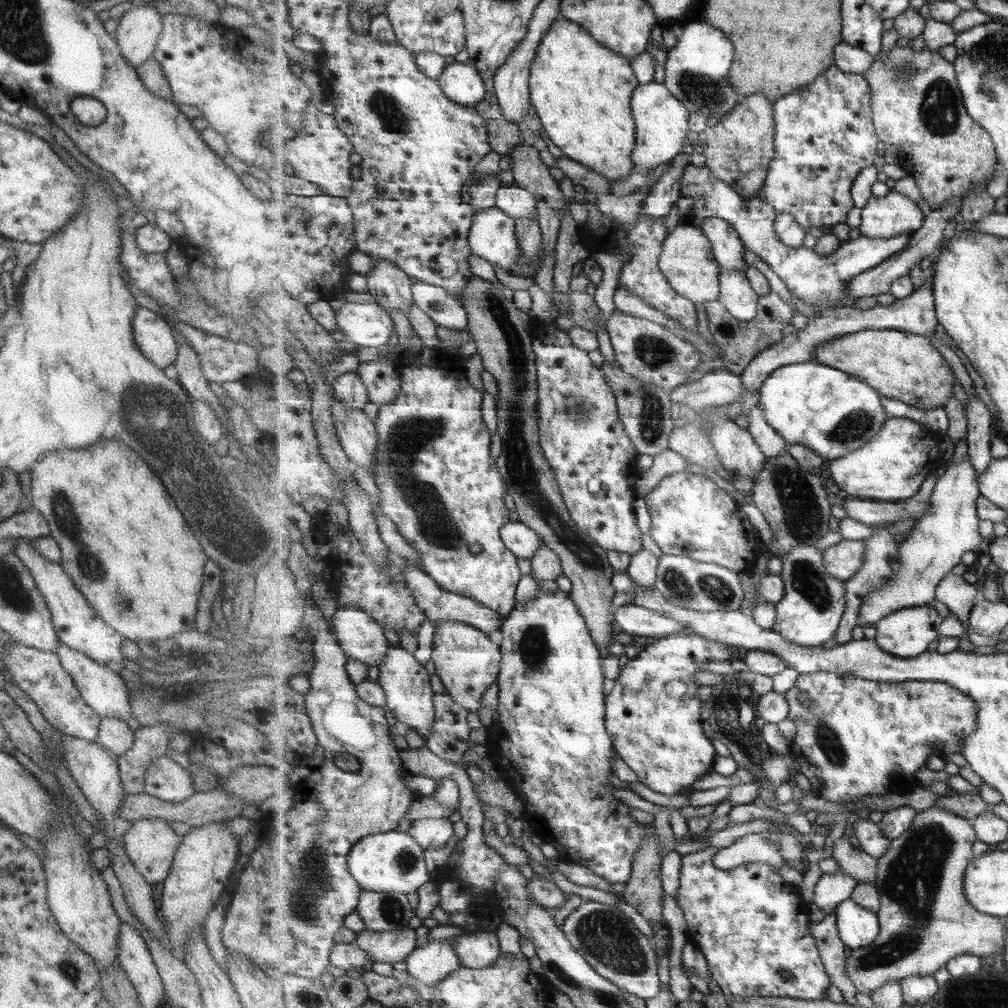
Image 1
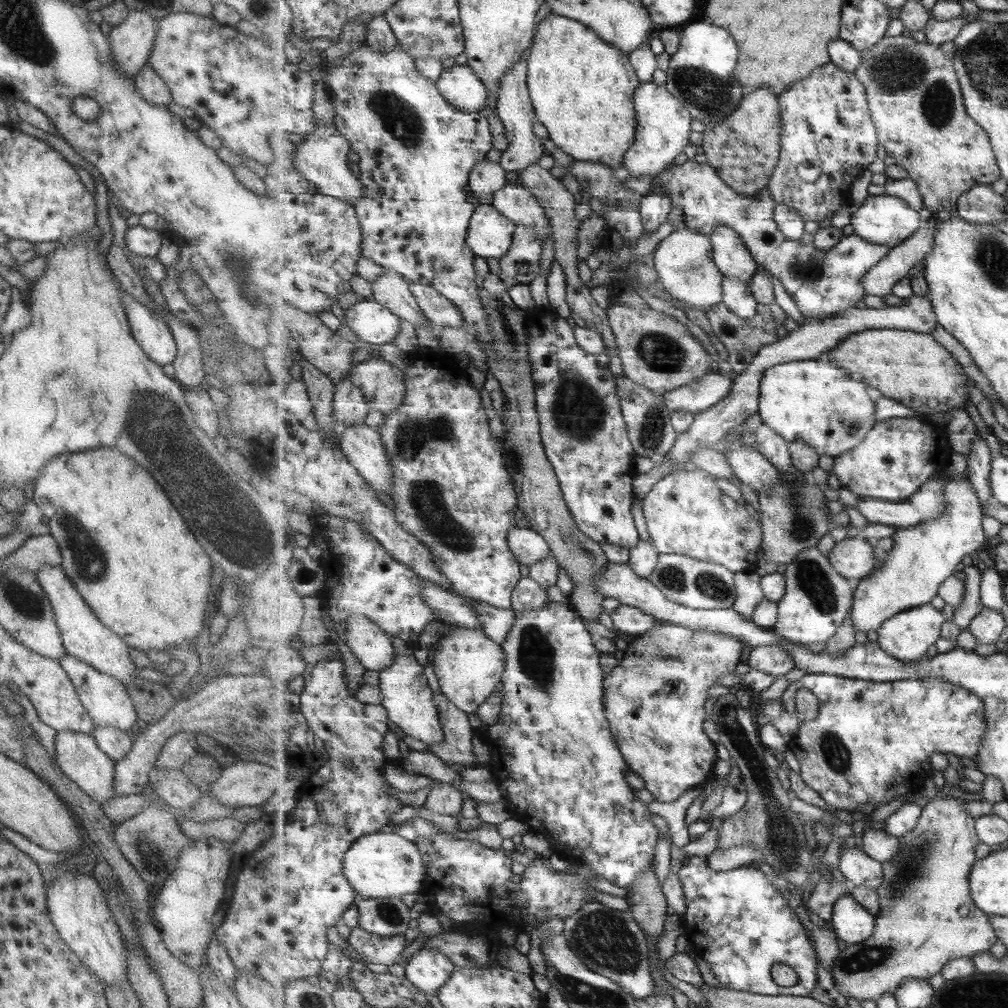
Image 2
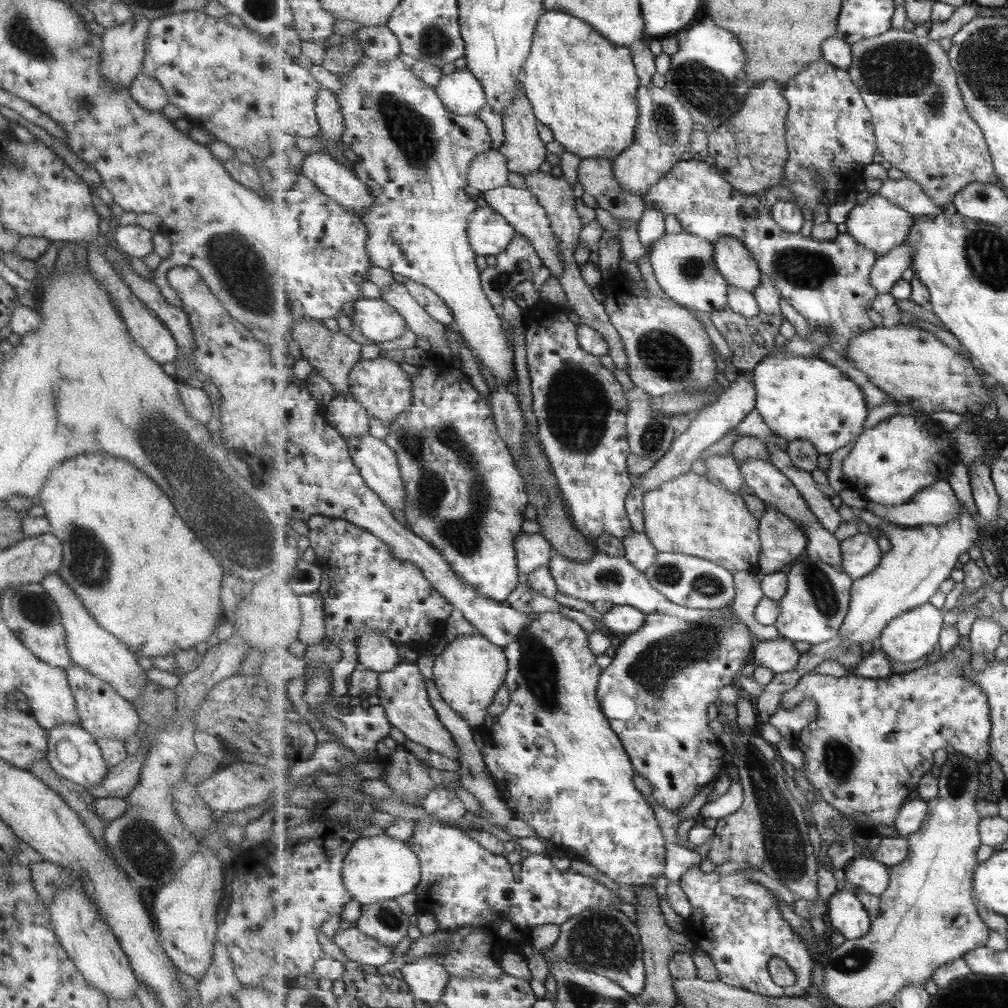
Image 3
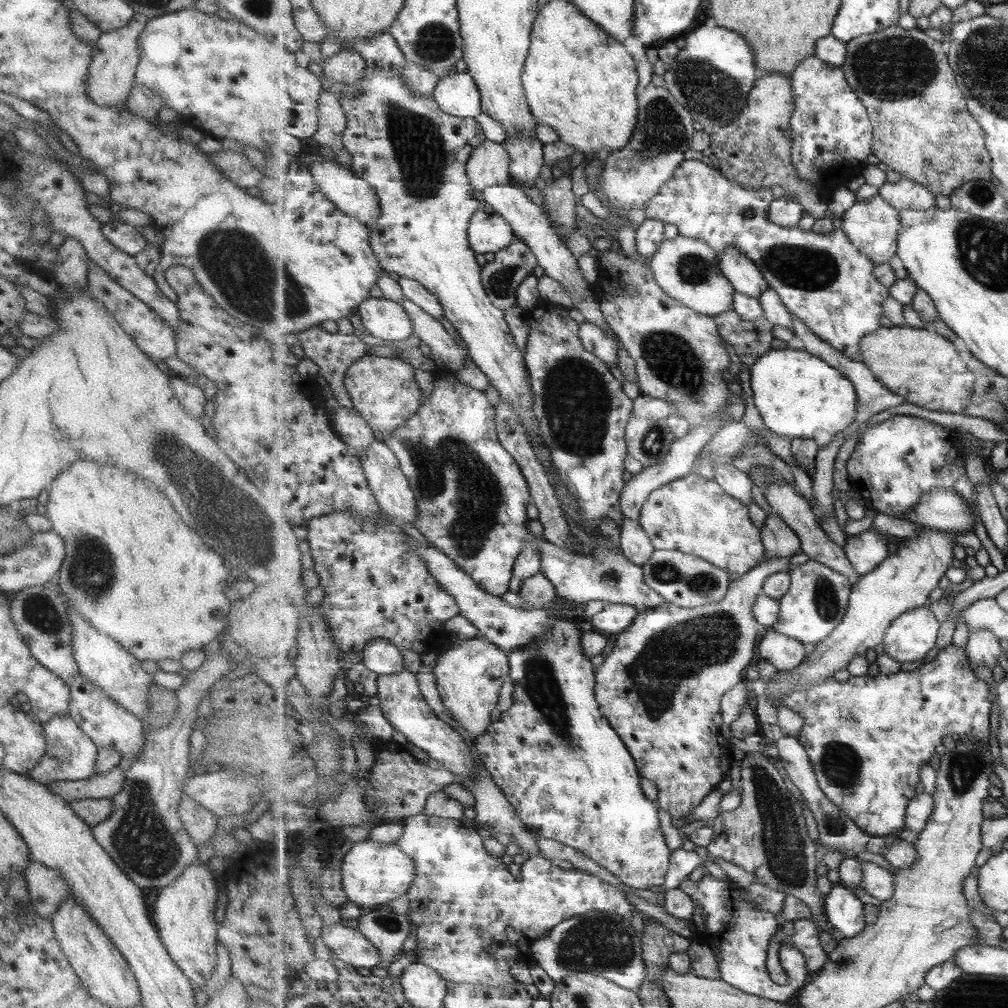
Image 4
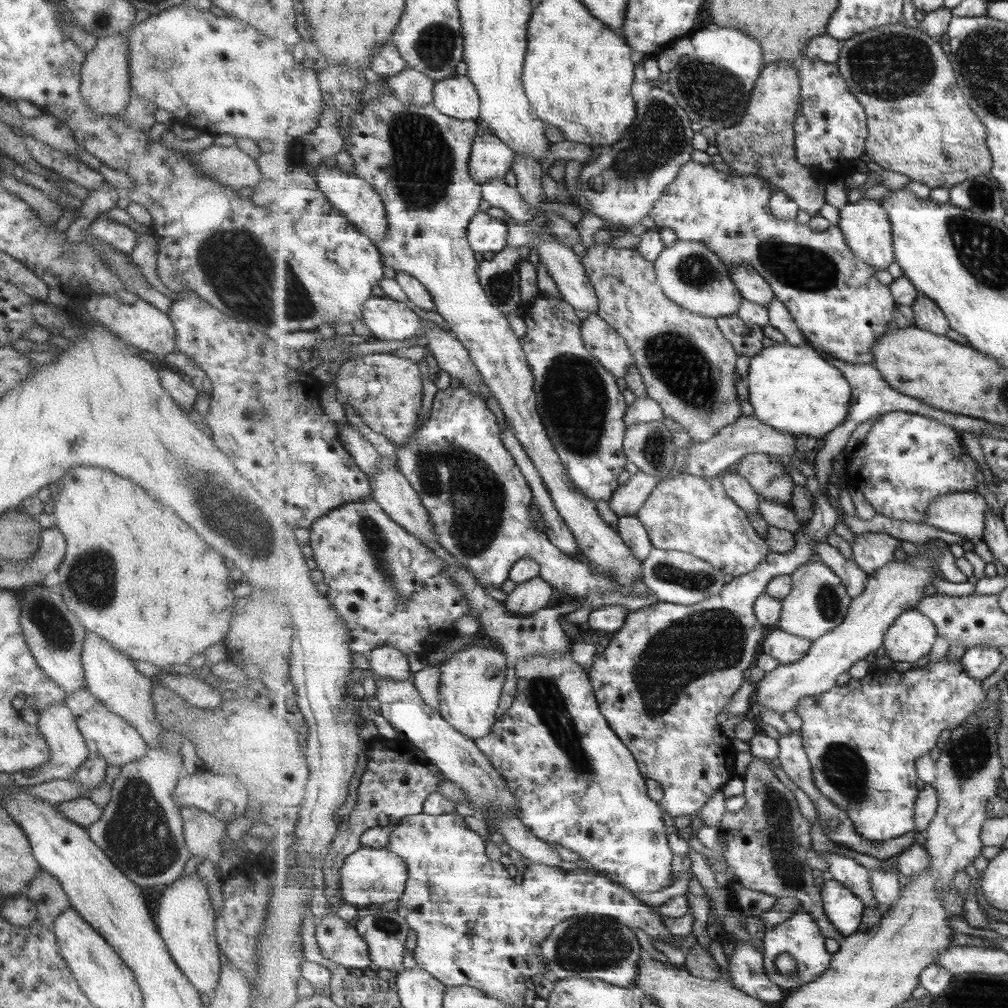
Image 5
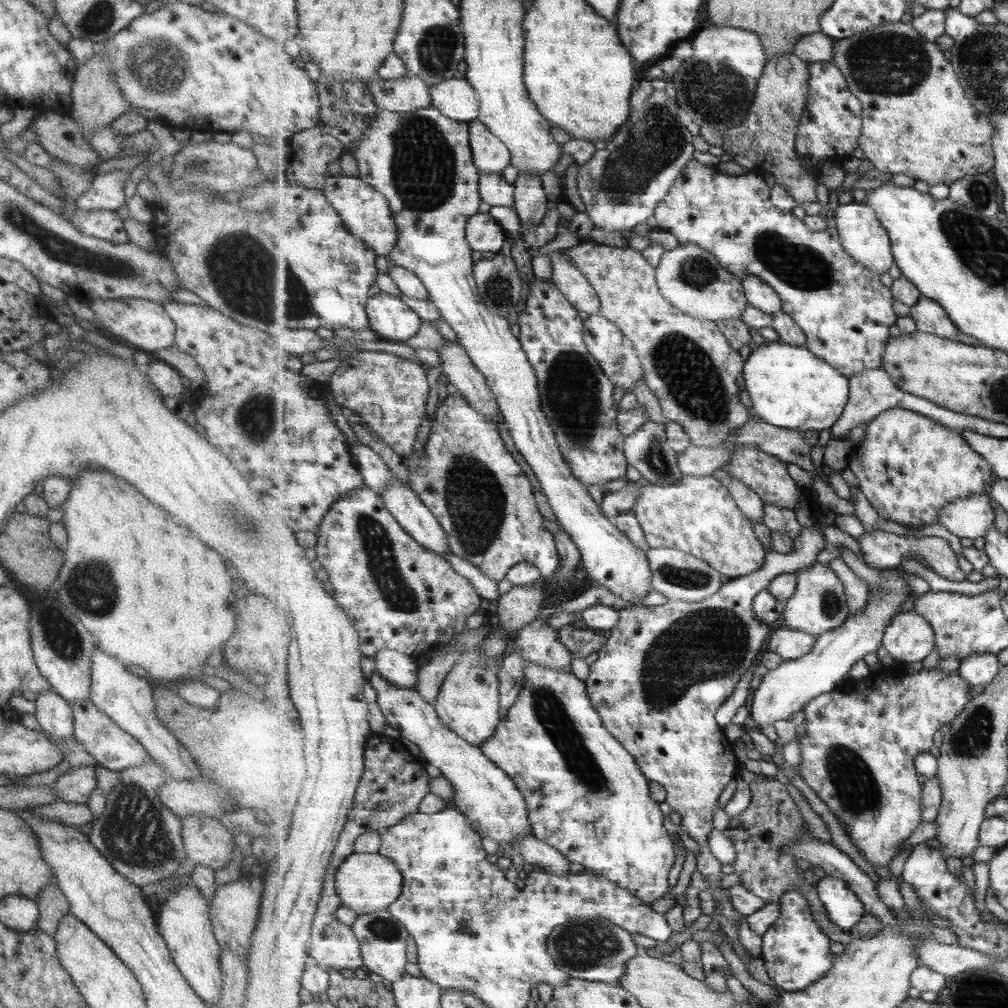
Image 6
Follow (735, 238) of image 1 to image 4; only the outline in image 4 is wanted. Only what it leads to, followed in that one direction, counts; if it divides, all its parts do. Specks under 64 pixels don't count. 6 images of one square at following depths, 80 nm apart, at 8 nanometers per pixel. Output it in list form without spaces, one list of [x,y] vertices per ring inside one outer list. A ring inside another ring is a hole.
[[[728,248],[720,255],[720,270],[736,292],[751,298],[761,299],[763,292],[769,289],[768,281],[763,277],[761,270],[755,265],[753,259],[745,256],[736,248]]]

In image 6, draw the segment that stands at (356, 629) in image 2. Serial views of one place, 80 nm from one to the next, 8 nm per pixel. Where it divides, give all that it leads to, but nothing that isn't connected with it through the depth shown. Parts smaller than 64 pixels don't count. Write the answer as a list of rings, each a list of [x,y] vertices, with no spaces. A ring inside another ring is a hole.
[[[383,650],[374,657],[375,670],[397,686],[417,689],[420,668],[415,657],[398,650]]]

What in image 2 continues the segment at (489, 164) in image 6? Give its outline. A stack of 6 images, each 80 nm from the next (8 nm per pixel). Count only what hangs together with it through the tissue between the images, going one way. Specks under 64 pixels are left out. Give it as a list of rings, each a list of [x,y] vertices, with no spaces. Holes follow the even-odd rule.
[[[483,159],[470,172],[469,188],[475,194],[480,204],[492,204],[494,194],[501,190],[507,182],[507,171],[498,162]]]

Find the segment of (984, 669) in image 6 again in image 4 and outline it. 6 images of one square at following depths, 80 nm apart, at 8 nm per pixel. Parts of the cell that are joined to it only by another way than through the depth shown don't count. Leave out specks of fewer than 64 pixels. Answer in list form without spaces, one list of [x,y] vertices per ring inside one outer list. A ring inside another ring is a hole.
[[[980,630],[971,635],[965,649],[972,668],[987,666],[991,669],[1003,656],[999,639],[990,630]]]

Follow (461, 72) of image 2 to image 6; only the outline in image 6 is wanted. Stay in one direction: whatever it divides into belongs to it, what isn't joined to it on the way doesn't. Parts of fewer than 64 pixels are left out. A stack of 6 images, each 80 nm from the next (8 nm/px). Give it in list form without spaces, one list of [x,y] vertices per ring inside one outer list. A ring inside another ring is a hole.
[[[465,76],[433,85],[430,88],[432,106],[459,122],[473,122],[480,115],[477,91]]]

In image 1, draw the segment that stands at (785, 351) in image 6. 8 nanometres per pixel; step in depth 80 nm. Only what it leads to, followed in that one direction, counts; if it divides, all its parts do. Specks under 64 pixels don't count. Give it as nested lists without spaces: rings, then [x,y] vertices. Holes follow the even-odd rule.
[[[817,359],[772,372],[760,388],[759,408],[788,443],[808,446],[828,461],[861,449],[889,420],[880,392],[870,383]]]

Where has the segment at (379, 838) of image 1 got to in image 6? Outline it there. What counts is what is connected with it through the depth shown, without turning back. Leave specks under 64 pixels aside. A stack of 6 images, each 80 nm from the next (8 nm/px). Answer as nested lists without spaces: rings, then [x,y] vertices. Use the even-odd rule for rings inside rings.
[[[365,852],[351,853],[343,864],[337,869],[335,879],[337,895],[343,901],[342,906],[354,910],[358,916],[378,913],[381,910],[389,909],[403,894],[403,886],[406,884],[403,873],[395,863],[386,855]]]

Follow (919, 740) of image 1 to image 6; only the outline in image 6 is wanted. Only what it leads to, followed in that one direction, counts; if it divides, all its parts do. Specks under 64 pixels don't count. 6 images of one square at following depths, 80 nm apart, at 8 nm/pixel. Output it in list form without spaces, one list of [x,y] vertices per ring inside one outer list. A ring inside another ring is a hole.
[[[936,666],[931,670],[922,669],[917,674],[906,674],[896,678],[884,678],[880,670],[871,672],[867,678],[856,681],[849,678],[846,683],[832,693],[822,694],[814,698],[803,710],[806,716],[806,735],[801,740],[801,759],[803,766],[799,768],[801,777],[809,784],[809,787],[819,795],[828,808],[836,816],[836,819],[845,829],[846,835],[850,838],[852,844],[859,850],[859,853],[874,866],[889,866],[889,862],[899,856],[902,852],[902,846],[913,836],[913,833],[923,824],[923,794],[924,784],[919,780],[919,772],[916,768],[916,759],[922,753],[929,753],[933,748],[933,736],[938,730],[943,728],[943,724],[952,724],[952,722],[966,709],[970,704],[969,692],[971,692],[970,682],[959,672],[947,674]]]

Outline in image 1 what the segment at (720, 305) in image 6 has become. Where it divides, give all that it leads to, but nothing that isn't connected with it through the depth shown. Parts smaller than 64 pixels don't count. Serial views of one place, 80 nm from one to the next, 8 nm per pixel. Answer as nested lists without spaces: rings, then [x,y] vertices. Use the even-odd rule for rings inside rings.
[[[682,222],[666,239],[660,256],[659,267],[679,295],[695,304],[719,301],[721,294],[721,268],[715,260],[712,242],[704,230],[691,223]]]

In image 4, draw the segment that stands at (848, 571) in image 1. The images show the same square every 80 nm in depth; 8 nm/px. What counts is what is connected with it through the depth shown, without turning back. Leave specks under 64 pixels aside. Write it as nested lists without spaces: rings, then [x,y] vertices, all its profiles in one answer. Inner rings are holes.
[[[875,528],[849,536],[845,554],[859,574],[866,575],[878,569],[889,558],[889,541],[894,541]]]

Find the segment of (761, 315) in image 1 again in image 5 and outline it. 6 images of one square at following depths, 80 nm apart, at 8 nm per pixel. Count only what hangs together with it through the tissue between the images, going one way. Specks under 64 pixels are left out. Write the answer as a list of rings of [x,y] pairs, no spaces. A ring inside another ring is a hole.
[[[739,315],[720,317],[717,319],[725,338],[733,344],[739,356],[747,356],[750,360],[763,349],[763,326],[748,325]]]

